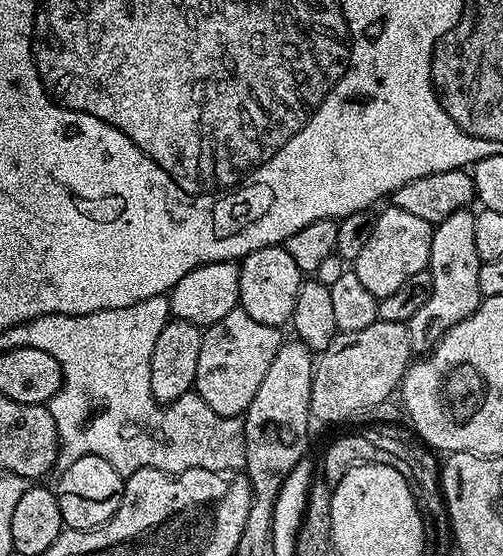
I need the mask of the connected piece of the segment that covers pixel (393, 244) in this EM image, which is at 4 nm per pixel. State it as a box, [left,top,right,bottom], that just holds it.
[351,206,434,298]

